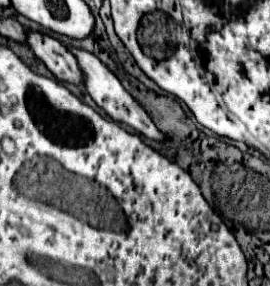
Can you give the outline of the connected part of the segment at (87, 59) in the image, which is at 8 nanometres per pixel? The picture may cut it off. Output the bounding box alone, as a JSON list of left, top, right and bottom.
[64,45,164,141]

